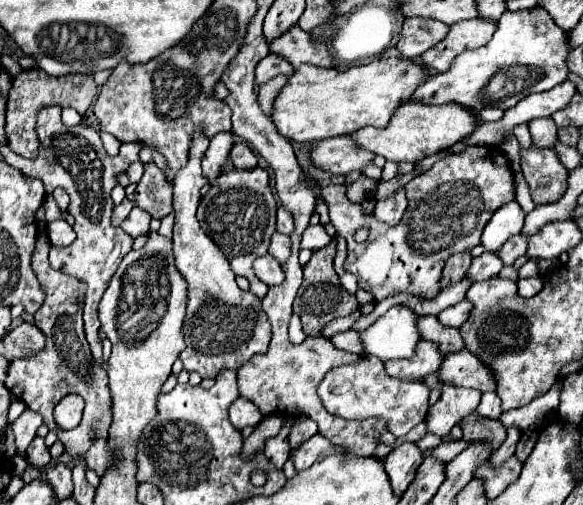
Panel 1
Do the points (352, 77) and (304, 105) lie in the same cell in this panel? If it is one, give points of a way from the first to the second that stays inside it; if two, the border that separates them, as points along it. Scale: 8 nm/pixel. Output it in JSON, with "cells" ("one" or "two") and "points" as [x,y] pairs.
{"cells":"one","points":[[329,90]]}

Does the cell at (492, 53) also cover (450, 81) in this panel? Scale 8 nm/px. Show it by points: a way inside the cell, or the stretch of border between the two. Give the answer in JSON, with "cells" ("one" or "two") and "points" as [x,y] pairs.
{"cells":"one","points":[[450,79]]}

